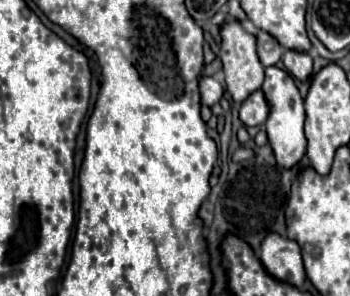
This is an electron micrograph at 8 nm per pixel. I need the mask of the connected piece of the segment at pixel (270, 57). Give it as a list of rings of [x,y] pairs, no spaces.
[[[263,30],[257,32],[257,54],[259,54],[259,60],[263,66],[277,64],[281,60],[283,52],[285,52],[283,46],[269,32],[263,32]]]

